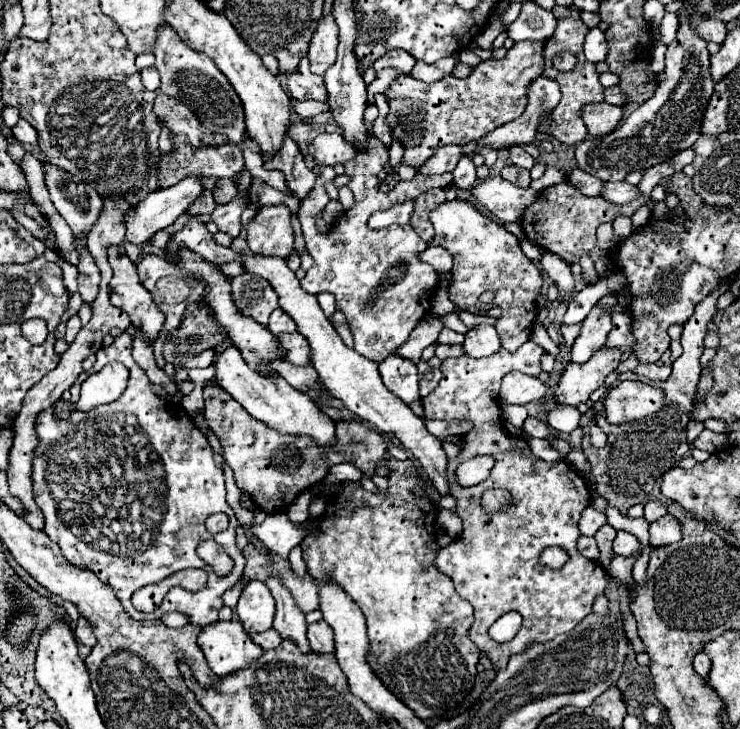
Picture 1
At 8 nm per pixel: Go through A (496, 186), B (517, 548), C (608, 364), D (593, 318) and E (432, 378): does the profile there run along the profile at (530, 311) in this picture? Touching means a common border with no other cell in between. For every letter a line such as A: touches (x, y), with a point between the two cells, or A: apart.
A: touches (495, 219)
B: touches (517, 349)
C: apart
D: apart
E: apart

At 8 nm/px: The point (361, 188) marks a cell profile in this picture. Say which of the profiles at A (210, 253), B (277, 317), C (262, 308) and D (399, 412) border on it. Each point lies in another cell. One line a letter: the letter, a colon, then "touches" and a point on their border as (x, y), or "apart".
A: apart
B: apart
C: apart
D: touches (364, 356)

